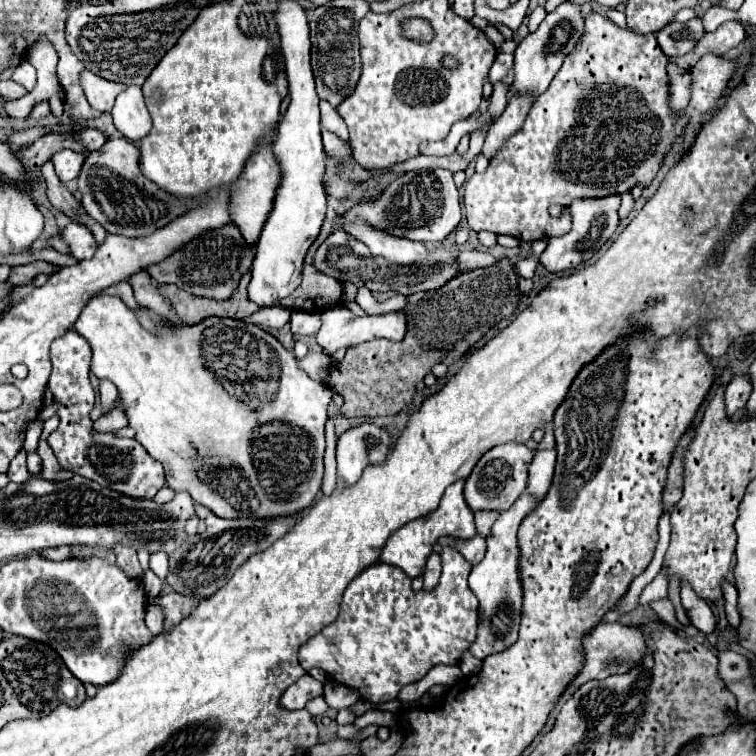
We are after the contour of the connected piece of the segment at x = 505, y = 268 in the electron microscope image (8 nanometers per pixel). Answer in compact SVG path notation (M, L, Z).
M509 257L497 259L491 267L459 273L439 289L409 295L407 305L401 309L407 319L403 341L367 341L359 347L349 347L345 359L331 365L329 387L345 399L341 413L345 417L399 413L411 403L417 383L437 363L455 365L491 327L513 315L519 299L519 273Z

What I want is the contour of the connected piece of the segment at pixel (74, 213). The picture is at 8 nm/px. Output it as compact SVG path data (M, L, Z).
M47 161L41 169L45 181L47 181L47 197L53 203L53 207L57 207L61 213L65 213L71 221L81 223L81 205L79 201L63 187L63 183L59 181L59 177L53 171L51 161Z

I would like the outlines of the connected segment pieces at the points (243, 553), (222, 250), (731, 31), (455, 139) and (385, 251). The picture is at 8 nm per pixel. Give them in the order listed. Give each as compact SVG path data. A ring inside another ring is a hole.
M195 505L195 511L197 517L207 523L207 529L205 533L199 535L199 541L195 545L189 545L189 549L183 555L177 557L175 551L169 557L167 583L177 593L197 597L211 597L215 591L219 591L253 553L265 551L269 545L273 545L277 539L289 533L301 517L301 515L287 515L275 519L219 519L203 505Z
M231 223L225 225L223 229L213 229L203 233L181 251L149 267L147 273L157 283L165 283L165 285L173 283L193 295L225 301L235 291L235 285L239 285L239 279L251 269L253 259L255 259L255 245L247 245L247 241L243 241L241 231Z
M727 21L723 23L715 33L705 33L705 37L697 43L697 47L691 53L685 53L685 57L675 57L675 63L683 69L691 69L699 57L705 53L727 53L729 49L737 47L745 39L745 27L741 21Z
M455 125L453 131L449 133L449 137L445 141L439 141L439 143L423 143L421 145L421 153L423 155L433 155L433 157L449 157L455 153L455 147L459 143L459 139L463 137L463 129L461 125Z
M365 221L345 225L343 229L353 237L357 237L359 241L363 241L371 249L371 255L383 257L385 261L391 261L397 265L417 265L419 261L425 261L431 253L429 247L423 243L391 237L379 229L369 227Z

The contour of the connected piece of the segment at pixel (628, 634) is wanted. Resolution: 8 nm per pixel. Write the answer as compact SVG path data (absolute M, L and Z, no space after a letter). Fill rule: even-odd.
M599 623L591 633L583 637L581 645L583 645L583 667L581 673L577 673L575 679L569 683L569 689L577 689L591 679L605 679L609 675L625 673L643 657L645 651L643 633L637 627L625 627L621 623Z

